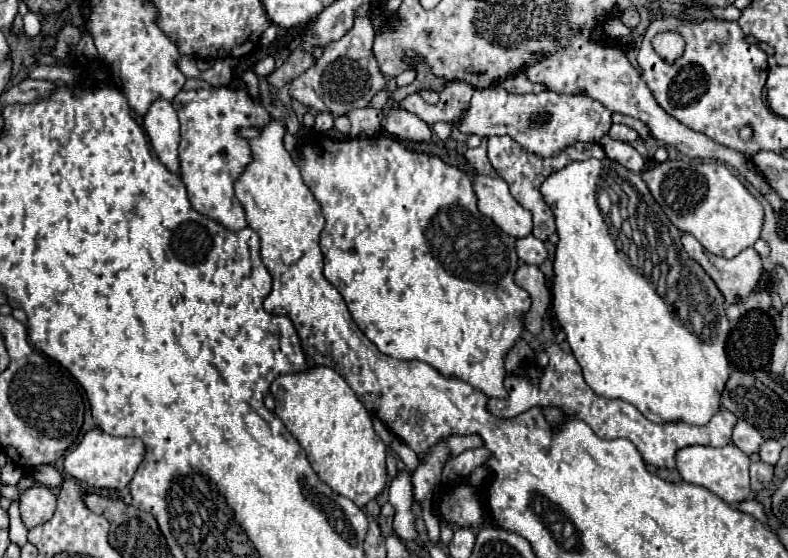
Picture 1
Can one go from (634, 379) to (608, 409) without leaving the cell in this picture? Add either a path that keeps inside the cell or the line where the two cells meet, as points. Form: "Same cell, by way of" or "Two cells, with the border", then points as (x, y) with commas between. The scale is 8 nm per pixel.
Two cells, with the border (572, 353), (581, 365), (585, 382), (595, 394), (605, 398), (624, 400), (635, 406), (651, 422), (682, 422), (699, 426)

